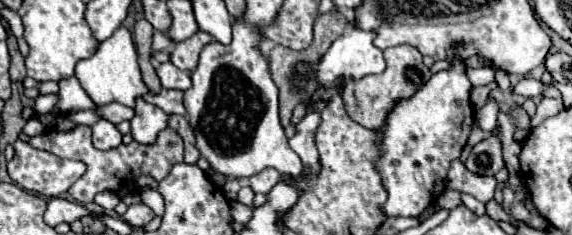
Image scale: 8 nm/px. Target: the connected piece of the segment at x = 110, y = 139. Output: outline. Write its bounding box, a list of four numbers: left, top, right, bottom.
[93,120,121,150]

